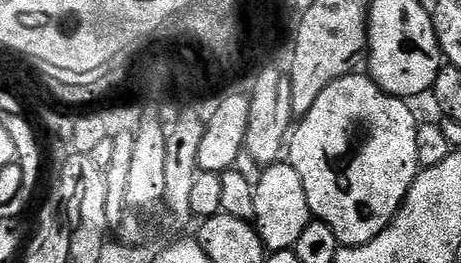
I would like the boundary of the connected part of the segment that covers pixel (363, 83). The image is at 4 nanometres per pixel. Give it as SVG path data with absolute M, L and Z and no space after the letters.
M358 71L349 73L324 87L324 91L320 91L320 99L312 103L312 111L293 126L288 138L288 163L296 167L304 182L310 212L317 220L332 227L342 247L363 245L387 229L420 172L416 155L419 118L414 118L403 98L386 93L373 77L361 77L360 74Z

